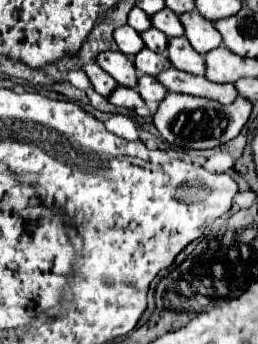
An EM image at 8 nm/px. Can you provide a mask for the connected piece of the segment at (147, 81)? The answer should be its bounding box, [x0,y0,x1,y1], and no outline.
[138,74,168,102]

